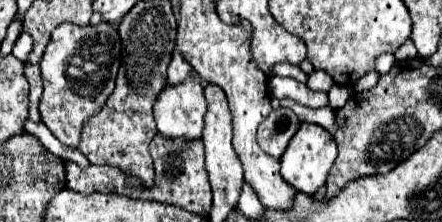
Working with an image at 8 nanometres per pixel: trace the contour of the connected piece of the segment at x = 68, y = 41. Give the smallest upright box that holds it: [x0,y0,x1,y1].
[39,21,121,149]

